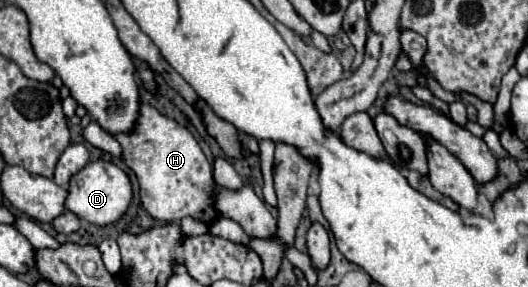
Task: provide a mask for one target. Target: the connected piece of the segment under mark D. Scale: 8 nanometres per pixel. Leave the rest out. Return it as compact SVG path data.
M95 161L85 165L69 183L69 197L65 207L73 211L79 219L87 219L93 225L109 225L121 219L133 199L133 185L129 175L111 161Z

